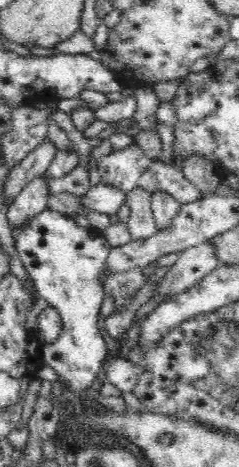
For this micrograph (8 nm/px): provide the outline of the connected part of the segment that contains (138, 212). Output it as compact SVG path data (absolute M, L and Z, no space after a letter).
M133 189L133 192L125 195L126 204L130 208L126 224L133 241L147 239L158 232L150 199L151 194L142 189Z

